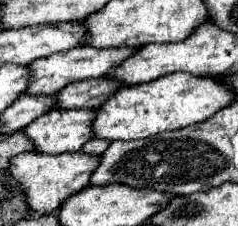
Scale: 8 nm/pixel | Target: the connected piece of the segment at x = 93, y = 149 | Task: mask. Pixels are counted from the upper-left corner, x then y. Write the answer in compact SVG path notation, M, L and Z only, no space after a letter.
M92 139L84 144L80 151L91 155L100 155L107 149L109 144L108 140Z

